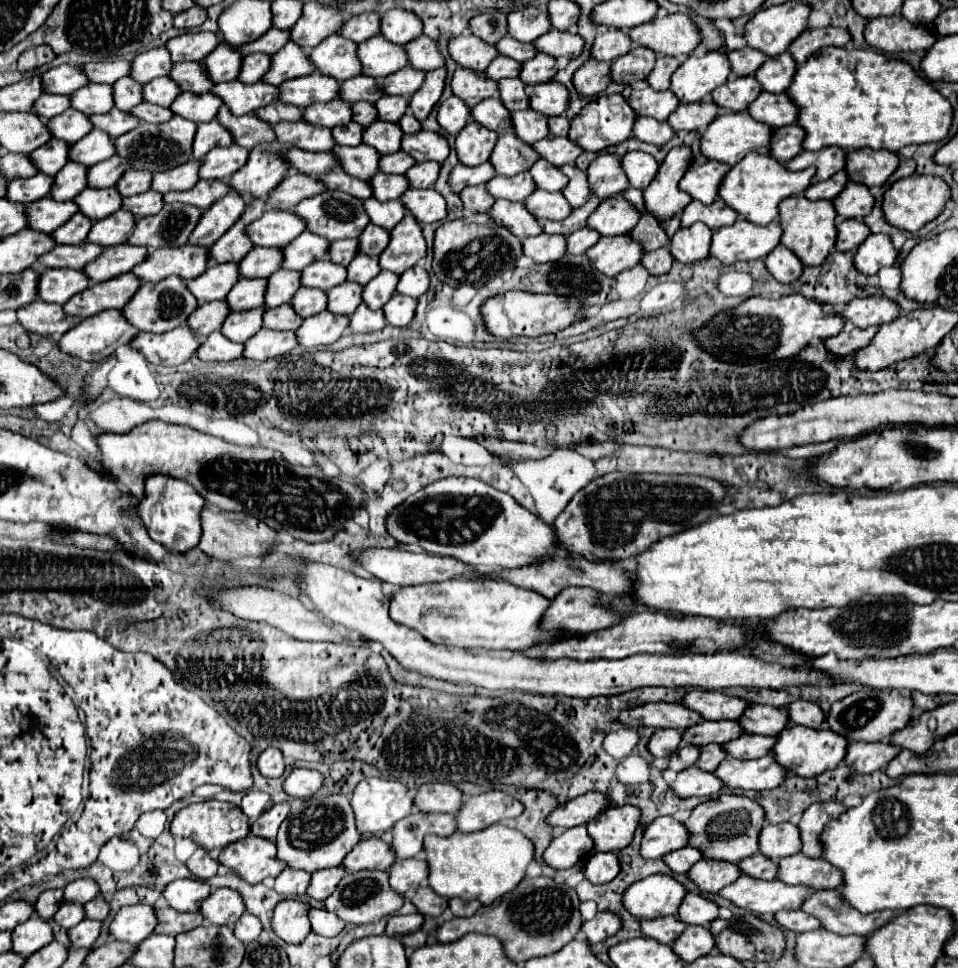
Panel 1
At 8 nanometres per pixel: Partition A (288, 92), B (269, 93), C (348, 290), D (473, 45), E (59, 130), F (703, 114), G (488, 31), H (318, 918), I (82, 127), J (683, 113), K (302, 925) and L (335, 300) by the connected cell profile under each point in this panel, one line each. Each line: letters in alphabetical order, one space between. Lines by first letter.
A
B
C L
D
E I
F J
G
H
K

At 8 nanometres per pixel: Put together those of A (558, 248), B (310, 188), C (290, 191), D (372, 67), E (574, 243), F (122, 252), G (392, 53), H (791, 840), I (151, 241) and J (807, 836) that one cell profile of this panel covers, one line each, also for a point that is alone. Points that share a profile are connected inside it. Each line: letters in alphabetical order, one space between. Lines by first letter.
A
B C
D G
E
F
H
I
J

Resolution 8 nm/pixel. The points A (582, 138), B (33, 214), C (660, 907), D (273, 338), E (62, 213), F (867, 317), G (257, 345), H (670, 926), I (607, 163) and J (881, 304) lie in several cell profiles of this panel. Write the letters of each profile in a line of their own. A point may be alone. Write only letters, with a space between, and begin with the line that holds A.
A
B E
C
D G
F J
H
I

